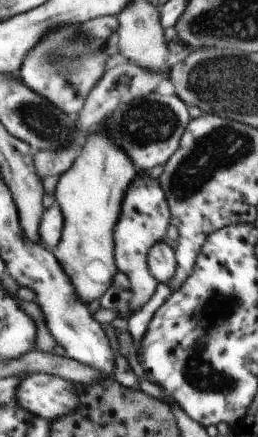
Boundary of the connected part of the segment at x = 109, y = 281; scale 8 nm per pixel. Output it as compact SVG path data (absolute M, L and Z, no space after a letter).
M90 136L90 142L86 146L86 150L82 152L82 156L78 158L78 162L74 164L74 168L59 180L58 200L62 204L62 210L68 218L68 226L66 226L66 236L64 242L60 244L60 248L56 250L56 256L60 258L60 262L64 262L64 266L68 266L68 274L72 274L72 280L78 286L79 298L84 298L84 302L94 302L94 300L102 300L104 296L112 289L116 276L122 271L117 262L117 239L116 226L119 227L122 210L124 210L124 202L128 188L136 182L138 178L138 168L136 164L130 160L130 156L120 150L110 136Z

